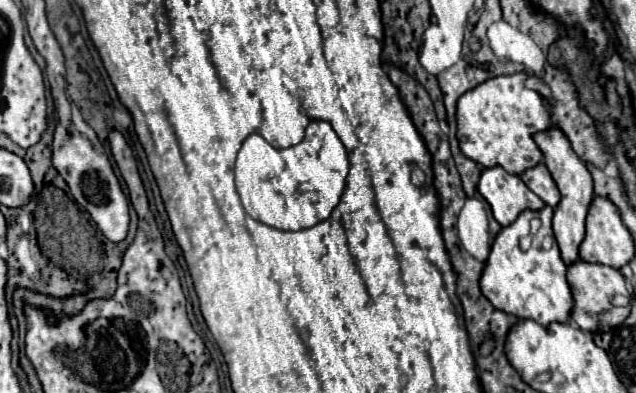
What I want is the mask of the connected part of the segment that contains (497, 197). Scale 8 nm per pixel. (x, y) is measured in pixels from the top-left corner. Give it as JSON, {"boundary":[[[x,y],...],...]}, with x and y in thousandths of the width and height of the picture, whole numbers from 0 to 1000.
{"boundary":[[[764,427],[752,463],[755,494],[770,519],[786,575],[805,570],[821,534],[852,534],[855,514],[821,463],[818,448],[799,443],[792,427]]]}

